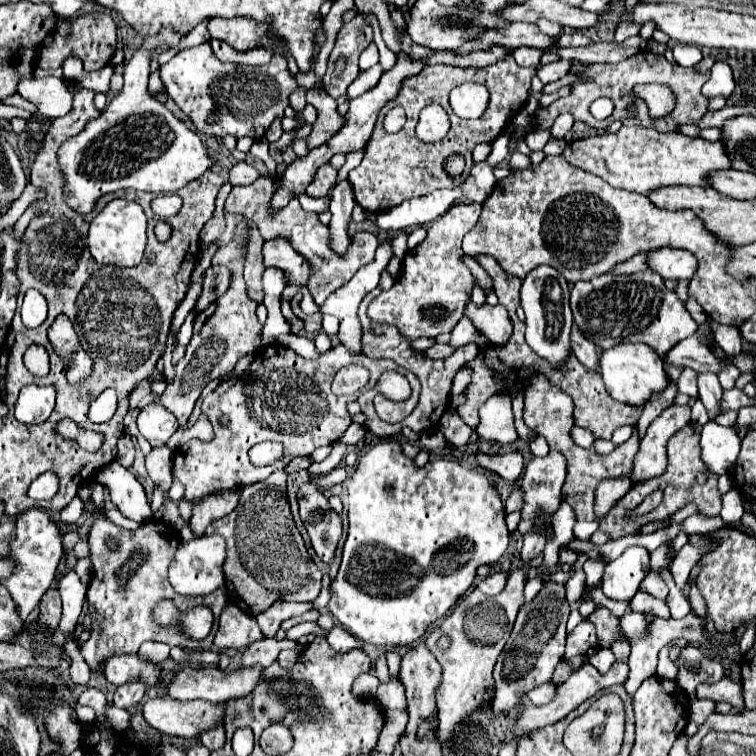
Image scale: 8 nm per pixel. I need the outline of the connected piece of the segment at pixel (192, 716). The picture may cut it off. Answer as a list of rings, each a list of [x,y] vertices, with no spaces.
[[[158,696],[144,702],[142,714],[144,720],[162,734],[194,738],[200,732],[224,722],[226,704],[212,704],[206,700],[178,702],[174,698]]]

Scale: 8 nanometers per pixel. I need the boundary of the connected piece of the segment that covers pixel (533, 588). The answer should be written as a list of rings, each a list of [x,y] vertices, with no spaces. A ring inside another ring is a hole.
[[[528,578],[526,586],[524,586],[524,598],[526,598],[526,602],[530,602],[538,594],[538,590],[542,590],[542,580],[540,578]]]

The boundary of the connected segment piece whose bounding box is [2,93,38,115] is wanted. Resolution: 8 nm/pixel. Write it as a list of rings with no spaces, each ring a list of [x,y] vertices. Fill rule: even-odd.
[[[18,93],[12,95],[12,96],[9,96],[2,102],[6,105],[12,105],[12,106],[22,108],[24,110],[28,110],[32,115],[36,114],[38,112],[38,110],[37,110],[36,106],[34,106],[34,104],[32,104],[31,102],[28,102],[27,100],[24,100],[24,98],[22,98],[20,96],[20,94],[18,94]]]

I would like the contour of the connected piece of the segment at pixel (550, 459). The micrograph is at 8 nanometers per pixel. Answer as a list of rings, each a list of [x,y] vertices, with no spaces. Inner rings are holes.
[[[550,450],[550,454],[544,458],[532,456],[532,460],[526,464],[520,486],[524,504],[520,508],[518,530],[522,534],[534,526],[534,520],[540,516],[540,512],[546,512],[548,516],[554,514],[554,510],[560,506],[558,494],[562,490],[564,478],[566,458],[558,450]]]

